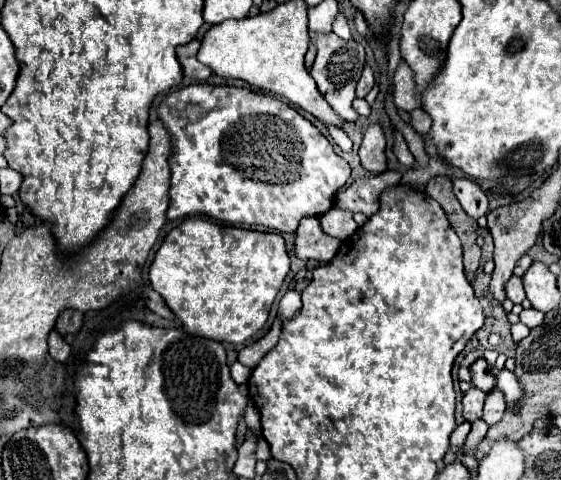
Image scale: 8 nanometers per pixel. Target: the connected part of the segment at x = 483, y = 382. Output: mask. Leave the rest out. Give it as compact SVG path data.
M478 358L472 366L470 366L470 374L472 374L472 384L478 386L484 392L490 392L494 388L494 374L490 372L490 366L484 358Z

